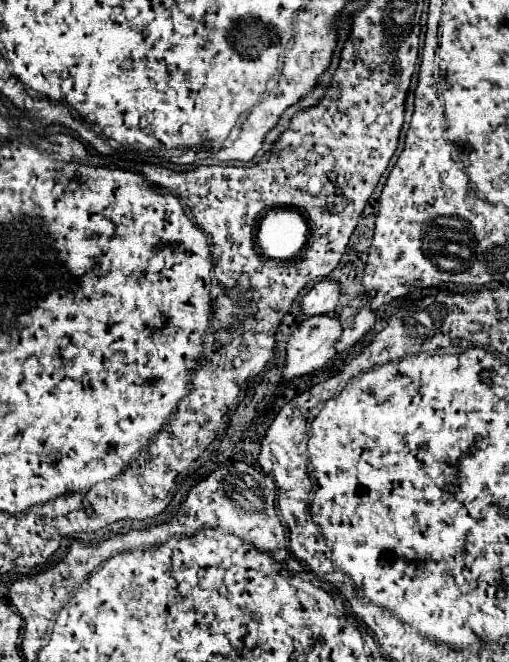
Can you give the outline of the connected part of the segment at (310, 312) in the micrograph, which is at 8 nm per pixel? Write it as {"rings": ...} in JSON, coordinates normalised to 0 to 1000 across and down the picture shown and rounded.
{"rings":[[[629,423],[617,429],[617,435],[593,450],[593,480],[609,477],[637,477],[656,471],[668,450],[668,432],[656,423]]]}

